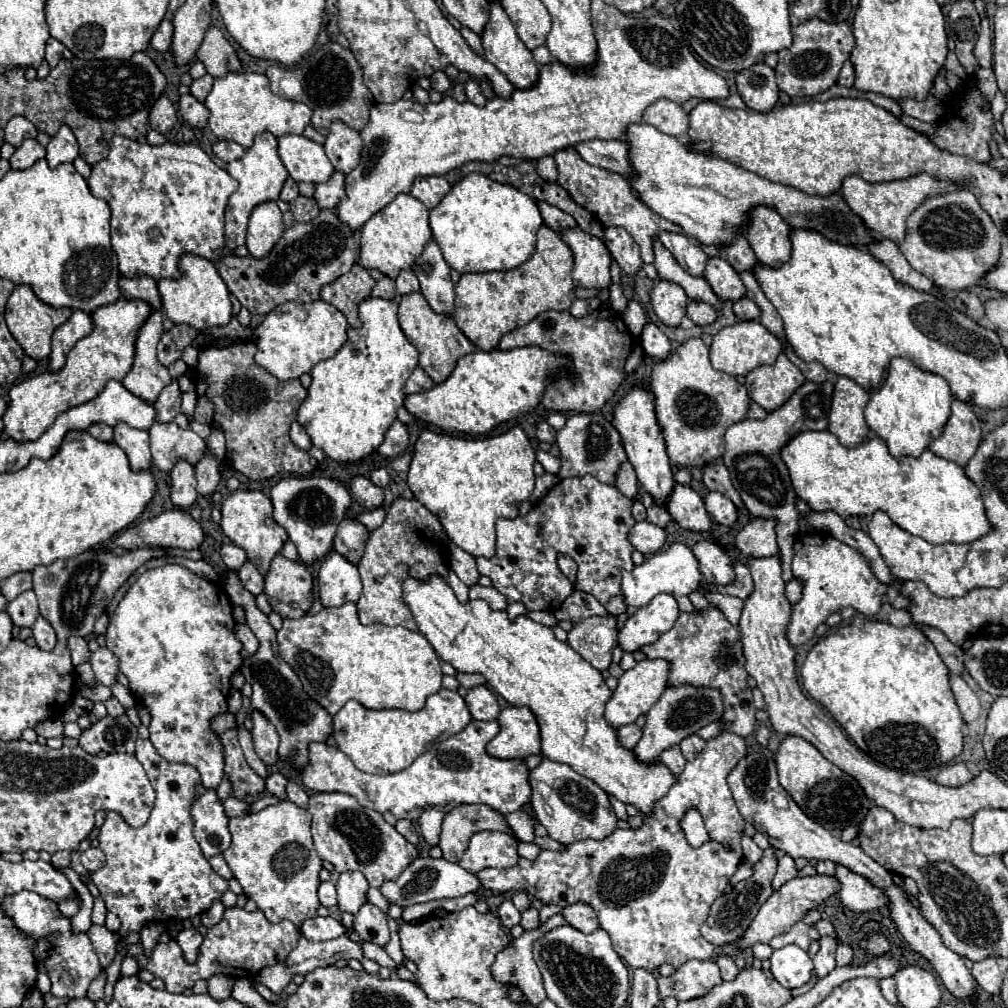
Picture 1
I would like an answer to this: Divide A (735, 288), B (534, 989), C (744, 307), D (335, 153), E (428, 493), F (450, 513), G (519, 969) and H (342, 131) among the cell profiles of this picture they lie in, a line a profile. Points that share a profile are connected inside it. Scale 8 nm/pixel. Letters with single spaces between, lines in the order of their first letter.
A
B G
C
D H
E F

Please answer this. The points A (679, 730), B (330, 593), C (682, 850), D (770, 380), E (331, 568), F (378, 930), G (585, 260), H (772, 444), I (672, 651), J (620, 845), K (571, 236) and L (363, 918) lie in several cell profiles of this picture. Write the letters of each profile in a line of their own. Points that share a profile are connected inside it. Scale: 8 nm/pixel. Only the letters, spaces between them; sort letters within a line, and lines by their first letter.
A
B E
C J
D
F L
G K
H
I

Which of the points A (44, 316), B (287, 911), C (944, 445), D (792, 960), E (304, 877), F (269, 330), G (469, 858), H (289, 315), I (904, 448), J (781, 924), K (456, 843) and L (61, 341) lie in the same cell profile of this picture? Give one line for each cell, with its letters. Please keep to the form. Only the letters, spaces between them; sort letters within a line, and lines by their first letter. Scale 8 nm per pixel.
A
B E
C
D
F H
G
I
J
K
L

